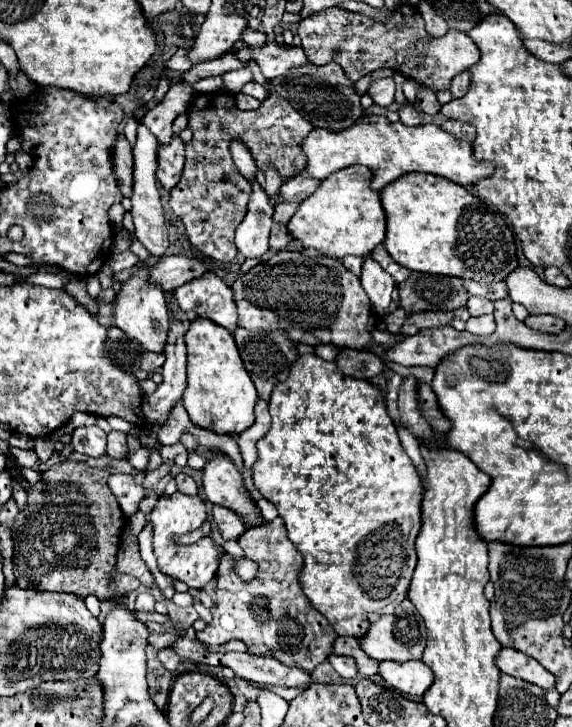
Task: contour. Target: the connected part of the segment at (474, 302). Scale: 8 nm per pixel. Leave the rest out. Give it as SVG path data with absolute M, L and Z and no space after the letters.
M470 297L466 303L466 309L470 311L470 315L486 315L494 311L494 301L486 299L486 297Z

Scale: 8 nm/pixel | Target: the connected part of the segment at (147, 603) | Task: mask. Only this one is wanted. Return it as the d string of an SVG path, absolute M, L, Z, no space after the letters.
M142 593L138 595L136 599L136 611L142 611L142 613L152 613L154 611L154 597L150 593Z

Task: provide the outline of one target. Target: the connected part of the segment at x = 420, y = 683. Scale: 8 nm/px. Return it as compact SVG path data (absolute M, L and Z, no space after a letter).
M382 661L378 675L386 681L388 687L404 695L424 695L428 685L432 685L432 671L422 661Z

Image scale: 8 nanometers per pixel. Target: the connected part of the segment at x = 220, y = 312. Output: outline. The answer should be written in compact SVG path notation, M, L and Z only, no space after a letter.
M204 273L204 277L188 281L188 285L180 285L174 291L174 297L182 311L192 309L200 317L208 317L228 331L234 331L238 327L232 289L214 273Z

